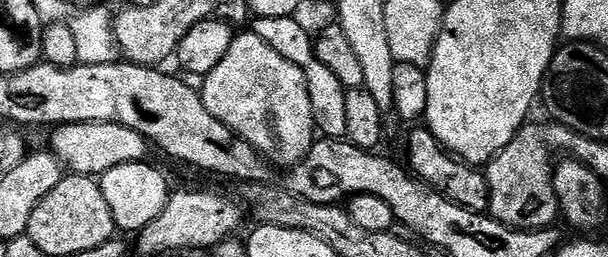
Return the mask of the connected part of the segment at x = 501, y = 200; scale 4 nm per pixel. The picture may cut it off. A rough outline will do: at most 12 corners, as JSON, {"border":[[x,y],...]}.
{"border":[[529,121],[486,165],[492,218],[558,219],[552,169],[583,135]]}

